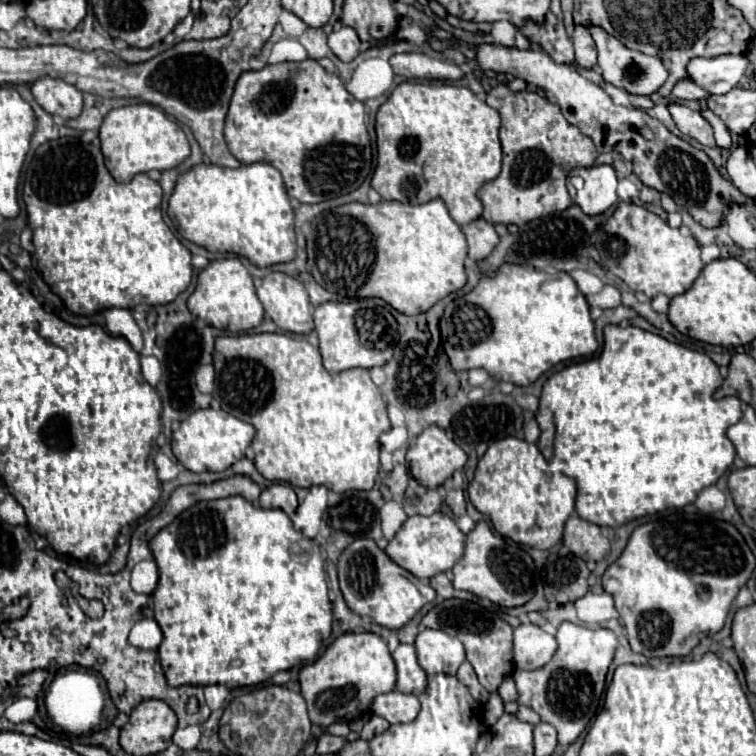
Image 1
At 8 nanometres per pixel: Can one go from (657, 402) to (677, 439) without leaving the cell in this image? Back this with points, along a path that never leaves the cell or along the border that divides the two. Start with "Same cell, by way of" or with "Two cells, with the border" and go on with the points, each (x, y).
Same cell, by way of (674, 422), (677, 435)

